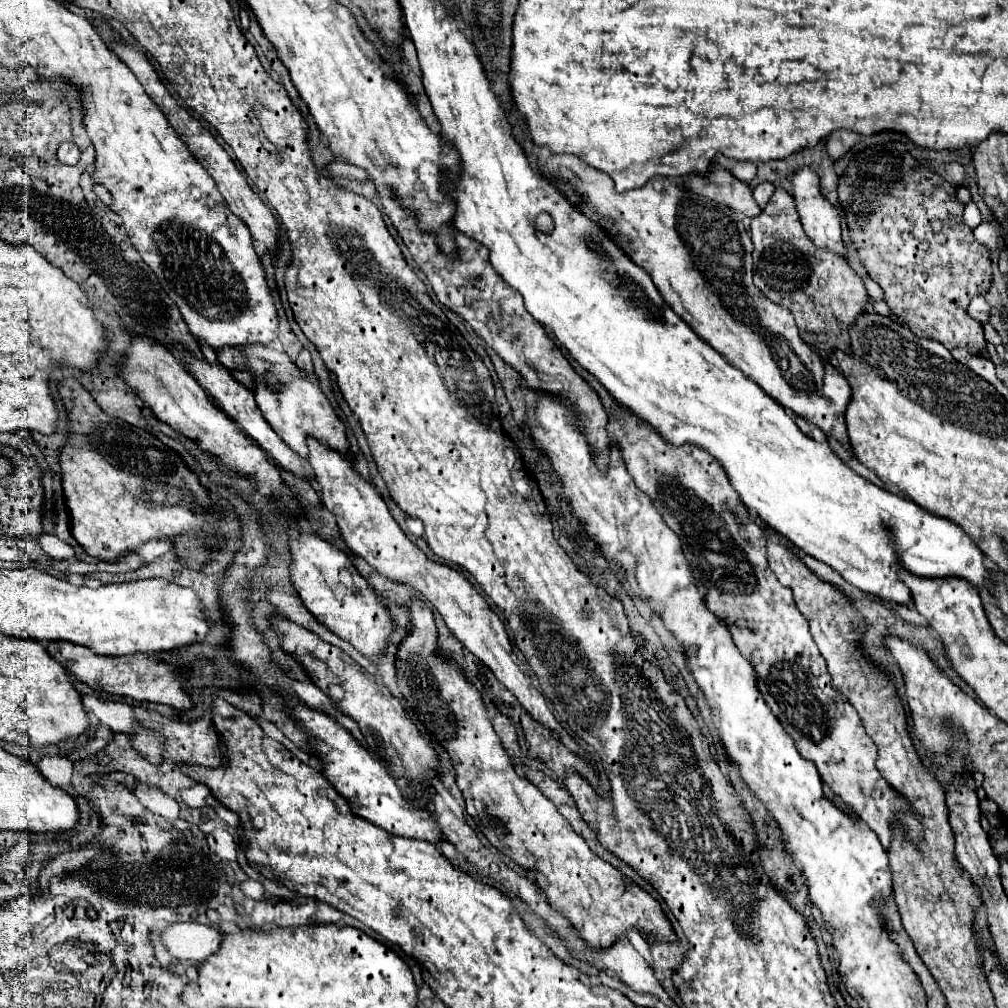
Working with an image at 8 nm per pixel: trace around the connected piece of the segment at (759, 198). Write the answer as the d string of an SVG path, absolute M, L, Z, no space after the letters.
M761 183L761 185L757 185L755 187L755 201L757 201L757 205L765 207L767 201L769 201L769 197L773 195L773 191L775 191L773 183Z

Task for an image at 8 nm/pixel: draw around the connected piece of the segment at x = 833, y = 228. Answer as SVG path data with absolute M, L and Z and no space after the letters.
M803 167L793 177L793 197L797 203L797 211L801 215L801 223L809 239L817 249L827 249L837 253L839 257L845 257L845 243L841 235L841 219L835 205L831 205L821 193L819 193L819 175L811 167Z

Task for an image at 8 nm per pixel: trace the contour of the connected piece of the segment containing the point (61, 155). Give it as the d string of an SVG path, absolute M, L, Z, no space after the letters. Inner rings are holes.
M63 143L57 151L57 159L65 165L75 165L79 161L79 149L75 143Z

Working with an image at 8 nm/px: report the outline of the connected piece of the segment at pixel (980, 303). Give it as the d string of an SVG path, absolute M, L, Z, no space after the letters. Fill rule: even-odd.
M975 297L971 303L969 303L969 315L975 317L977 321L981 323L989 323L989 317L991 317L991 305L985 301L985 297Z

